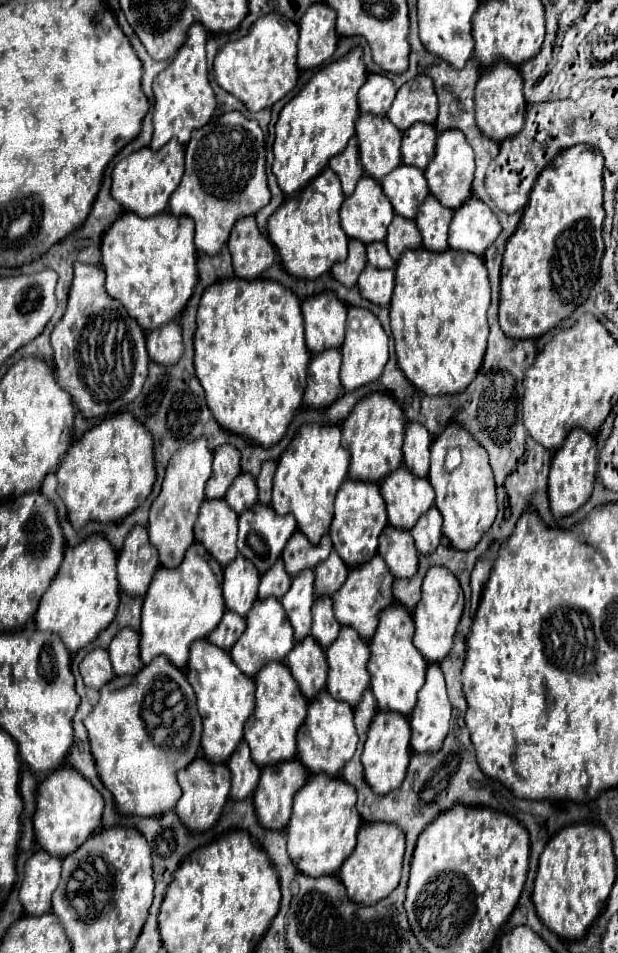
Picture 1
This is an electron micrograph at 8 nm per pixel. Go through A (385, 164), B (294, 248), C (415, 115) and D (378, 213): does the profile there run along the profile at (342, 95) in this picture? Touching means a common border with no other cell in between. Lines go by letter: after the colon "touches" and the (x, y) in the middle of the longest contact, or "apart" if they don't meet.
A: touches (355, 124)
B: touches (308, 183)
C: apart
D: apart

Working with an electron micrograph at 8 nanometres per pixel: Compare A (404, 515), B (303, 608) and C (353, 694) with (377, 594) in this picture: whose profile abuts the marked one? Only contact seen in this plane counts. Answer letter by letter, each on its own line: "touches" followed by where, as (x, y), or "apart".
A: apart
B: apart
C: touches (356, 632)

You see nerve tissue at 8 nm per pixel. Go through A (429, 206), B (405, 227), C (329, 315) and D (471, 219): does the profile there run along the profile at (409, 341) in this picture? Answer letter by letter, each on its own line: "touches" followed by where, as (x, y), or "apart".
A: touches (435, 250)
B: touches (407, 250)
C: apart
D: touches (466, 251)

